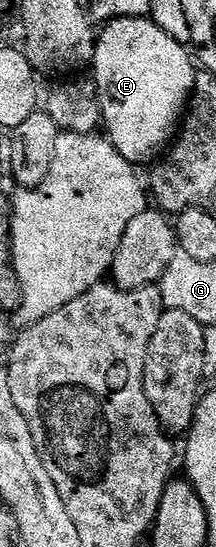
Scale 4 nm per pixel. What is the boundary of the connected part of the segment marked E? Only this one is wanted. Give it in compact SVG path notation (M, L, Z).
M147 16L114 18L101 29L95 38L96 51L90 69L96 72L94 80L100 100L103 132L118 155L134 167L140 167L143 161L155 162L169 148L188 108L188 98L192 95L192 84L197 74L197 70L192 69L193 54L191 57L185 46L170 39L170 35L166 35L166 31Z

